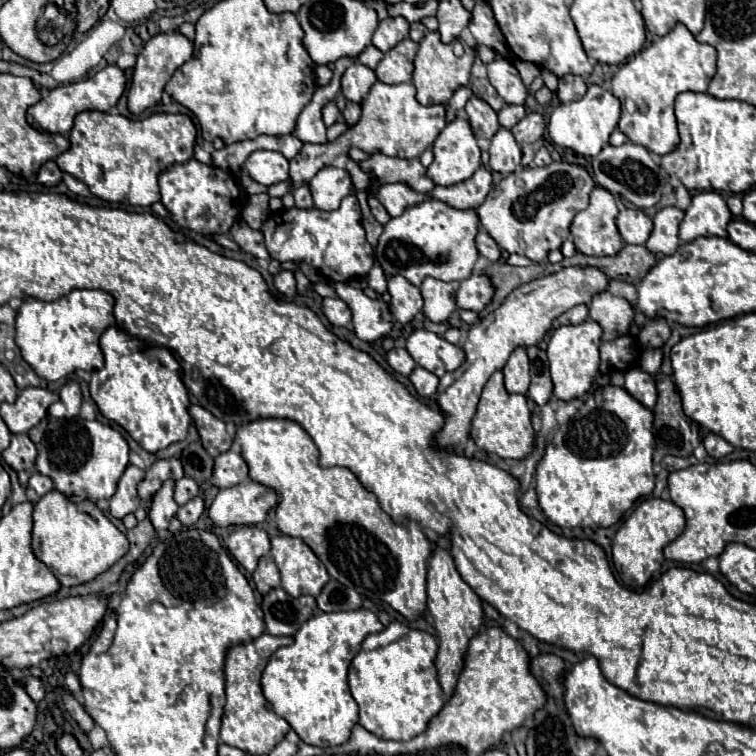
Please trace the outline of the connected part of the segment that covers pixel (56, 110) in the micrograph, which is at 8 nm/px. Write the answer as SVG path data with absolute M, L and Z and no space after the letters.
M111 64L103 70L99 70L97 74L81 80L81 82L73 82L73 84L53 88L47 98L43 98L41 102L37 102L35 106L31 106L27 110L27 120L43 132L67 134L73 128L73 120L79 112L85 112L85 110L107 112L109 108L113 108L117 104L117 100L121 98L121 94L125 92L125 84L127 84L127 80L125 80L123 70L115 64Z

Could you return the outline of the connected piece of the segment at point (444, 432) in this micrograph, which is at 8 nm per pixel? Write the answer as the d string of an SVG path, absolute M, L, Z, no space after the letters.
M563 268L551 276L537 278L529 284L513 290L507 300L487 314L477 326L469 330L469 338L463 344L465 364L455 372L447 372L439 380L437 402L447 416L445 426L437 434L441 446L451 446L457 454L463 452L469 438L471 420L477 412L481 390L495 370L501 370L517 346L535 346L549 332L553 320L575 304L589 304L593 294L605 290L609 278L597 268Z

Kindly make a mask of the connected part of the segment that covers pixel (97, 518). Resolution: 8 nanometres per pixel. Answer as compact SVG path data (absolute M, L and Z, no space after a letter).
M51 490L33 510L33 550L55 574L61 586L79 586L111 568L129 550L127 536L109 522L95 502L73 502L63 492Z

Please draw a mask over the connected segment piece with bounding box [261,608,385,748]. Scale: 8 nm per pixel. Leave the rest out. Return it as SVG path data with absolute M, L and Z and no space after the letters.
M359 608L353 612L319 614L319 616L313 616L311 620L307 620L299 628L299 632L295 634L293 646L283 646L271 656L269 664L263 670L263 678L261 678L263 694L269 700L275 714L285 718L305 744L329 748L329 746L345 744L345 740L349 740L349 732L353 730L353 724L359 722L359 718L357 718L357 702L353 700L353 696L349 692L347 670L349 670L353 656L361 650L361 640L365 640L365 636L369 636L373 632L381 632L381 628L385 628L385 626L379 622L377 614L373 614L371 610L365 610L365 608Z

